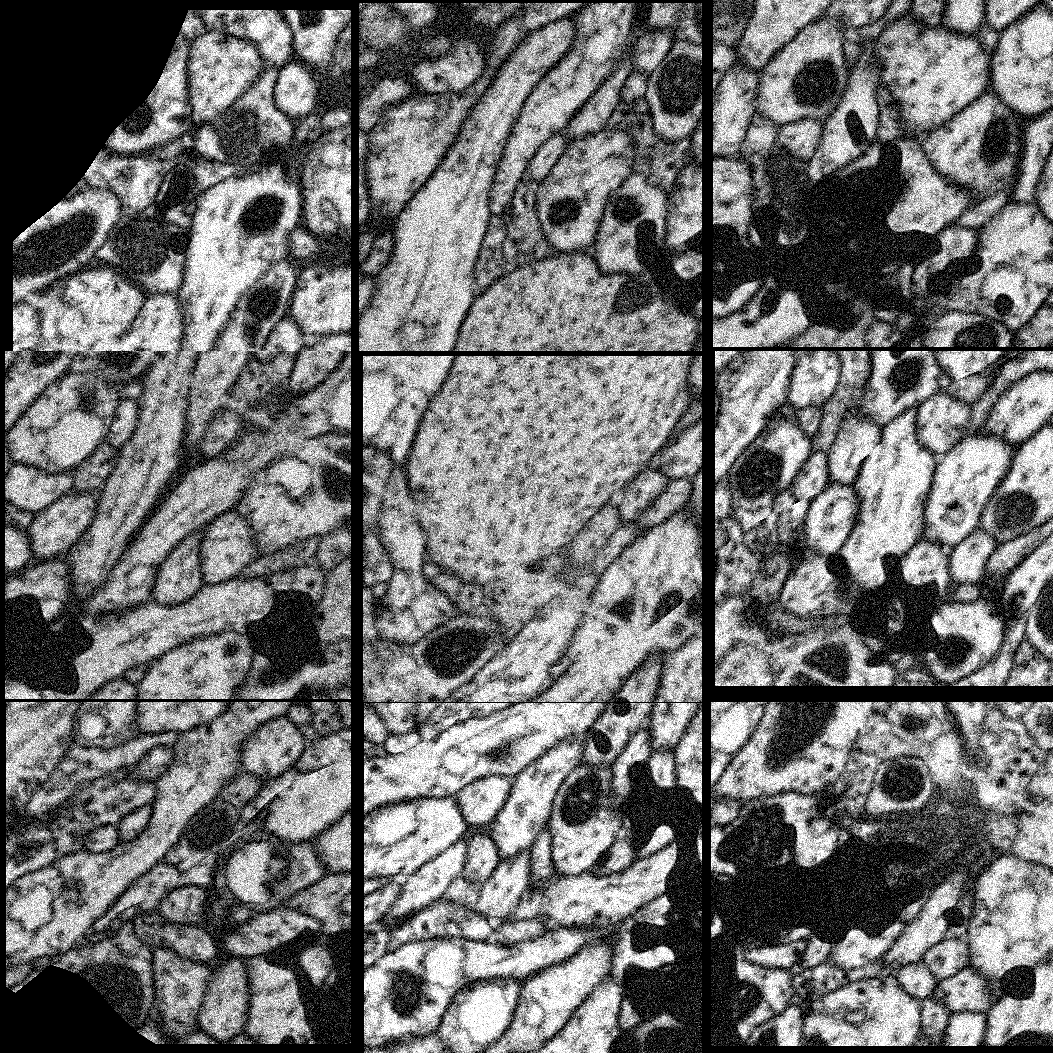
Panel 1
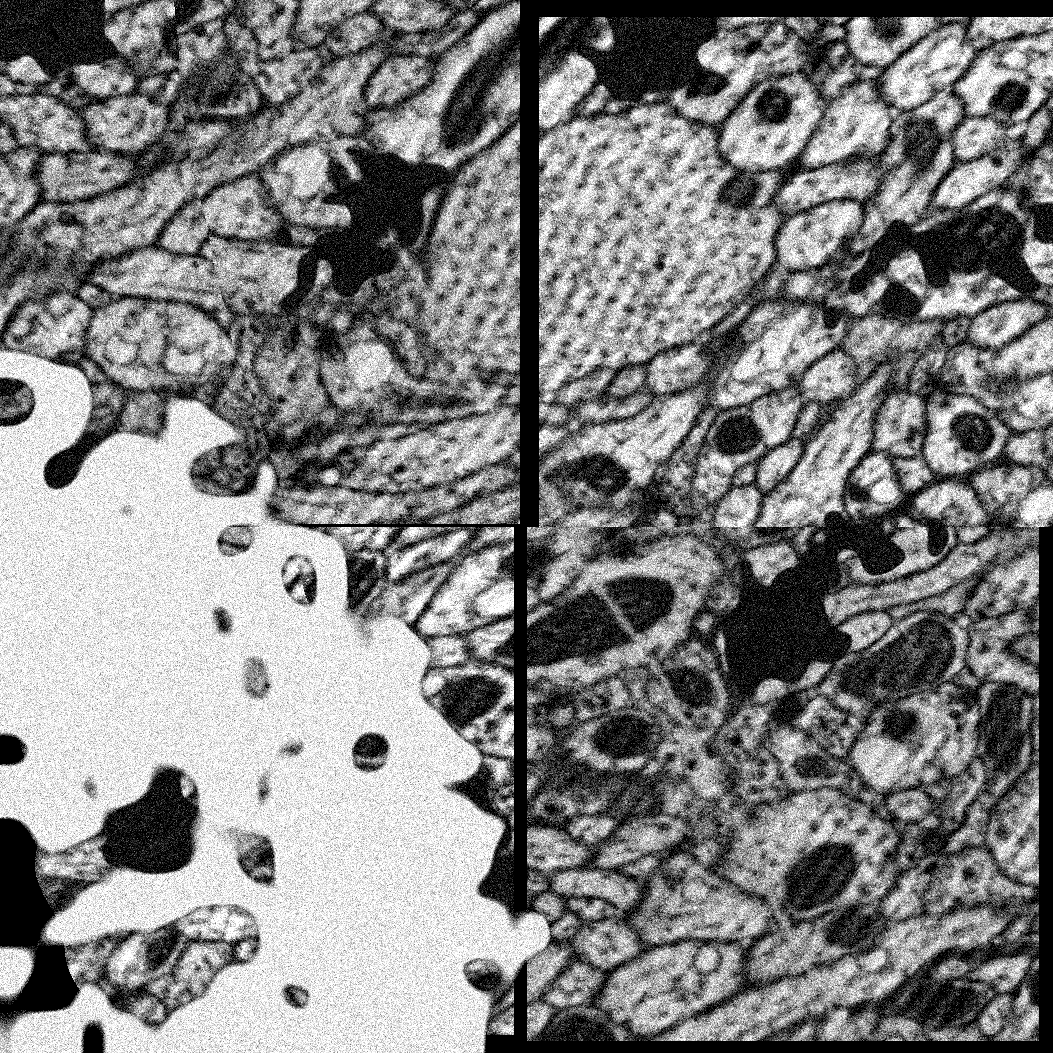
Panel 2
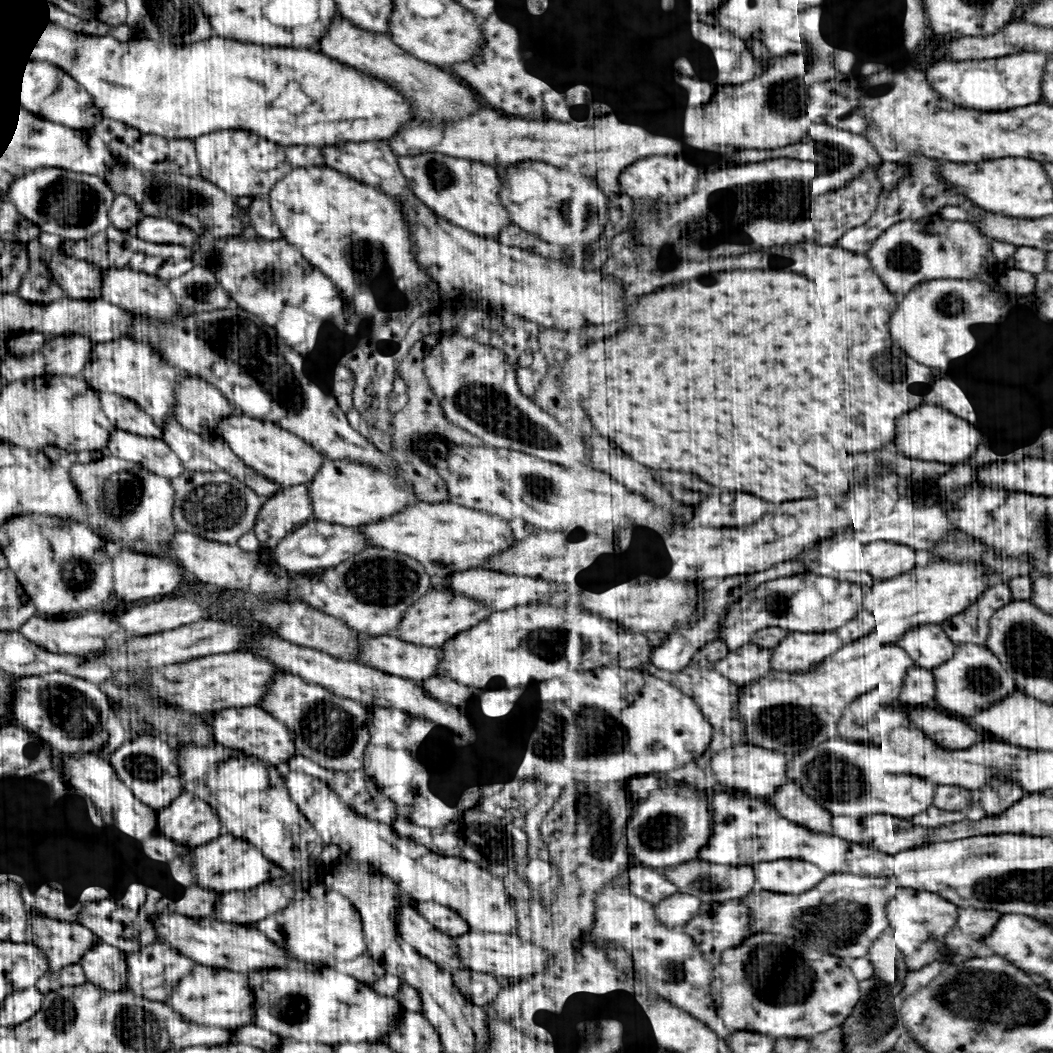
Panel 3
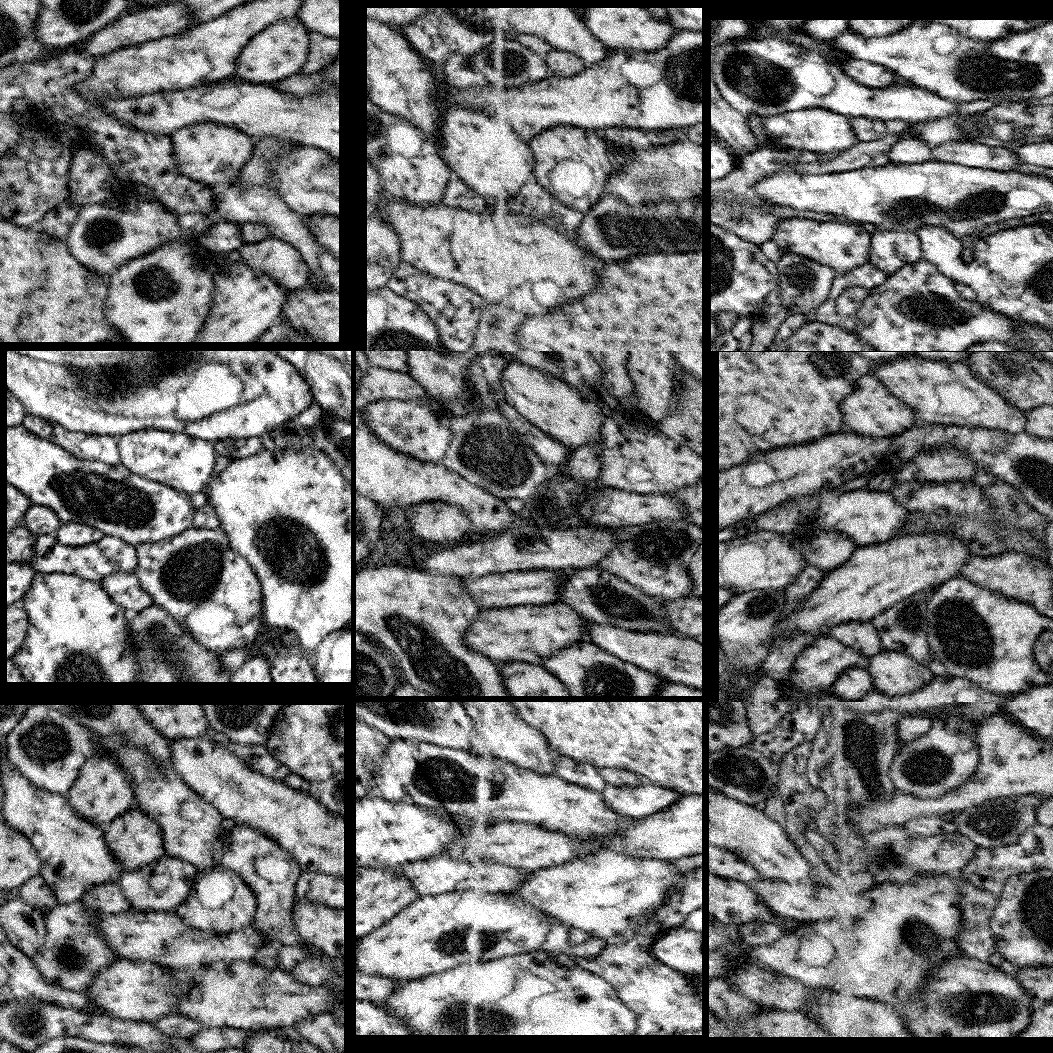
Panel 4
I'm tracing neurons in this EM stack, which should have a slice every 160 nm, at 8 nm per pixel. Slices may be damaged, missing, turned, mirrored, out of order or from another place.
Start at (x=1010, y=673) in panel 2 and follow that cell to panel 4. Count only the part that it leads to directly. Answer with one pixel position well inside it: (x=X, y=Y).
(x=843, y=245)

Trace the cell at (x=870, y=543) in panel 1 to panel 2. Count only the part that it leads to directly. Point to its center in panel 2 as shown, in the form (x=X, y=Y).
(x=799, y=524)

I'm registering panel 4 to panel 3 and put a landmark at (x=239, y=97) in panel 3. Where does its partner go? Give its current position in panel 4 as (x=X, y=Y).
(x=162, y=394)

